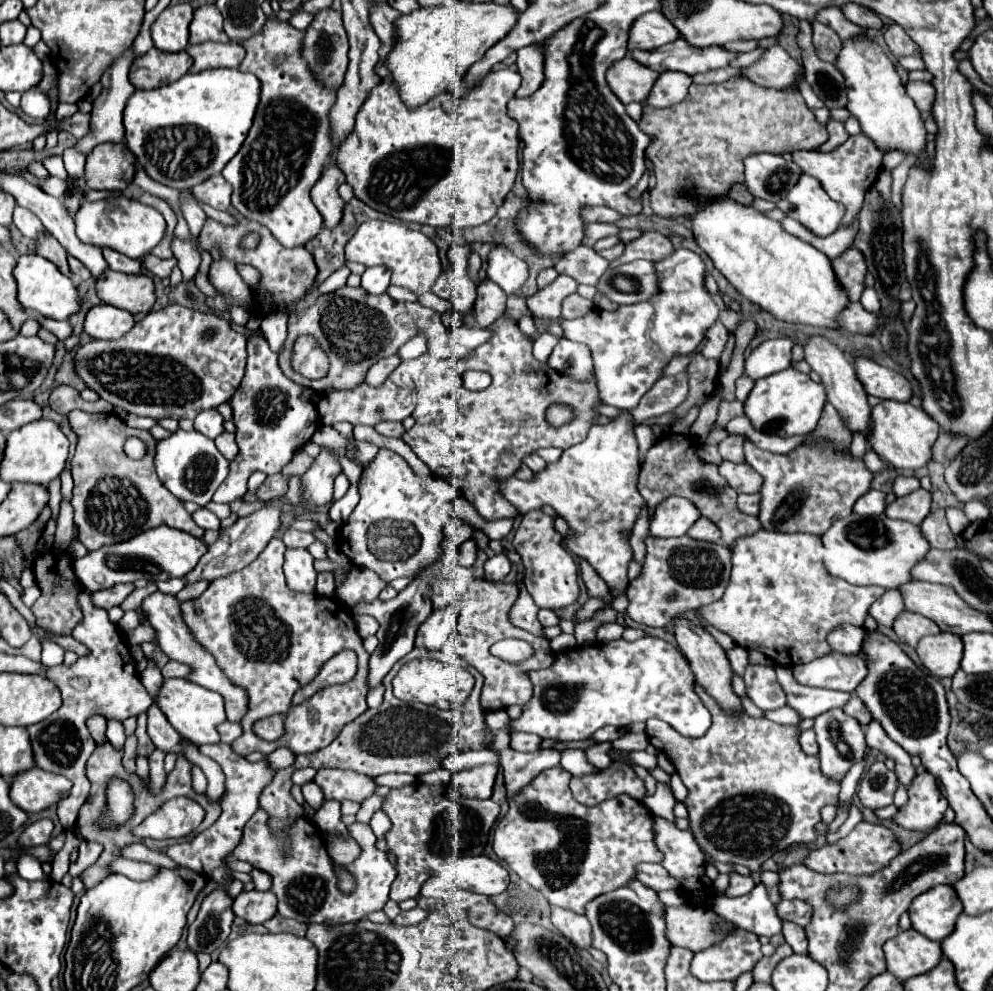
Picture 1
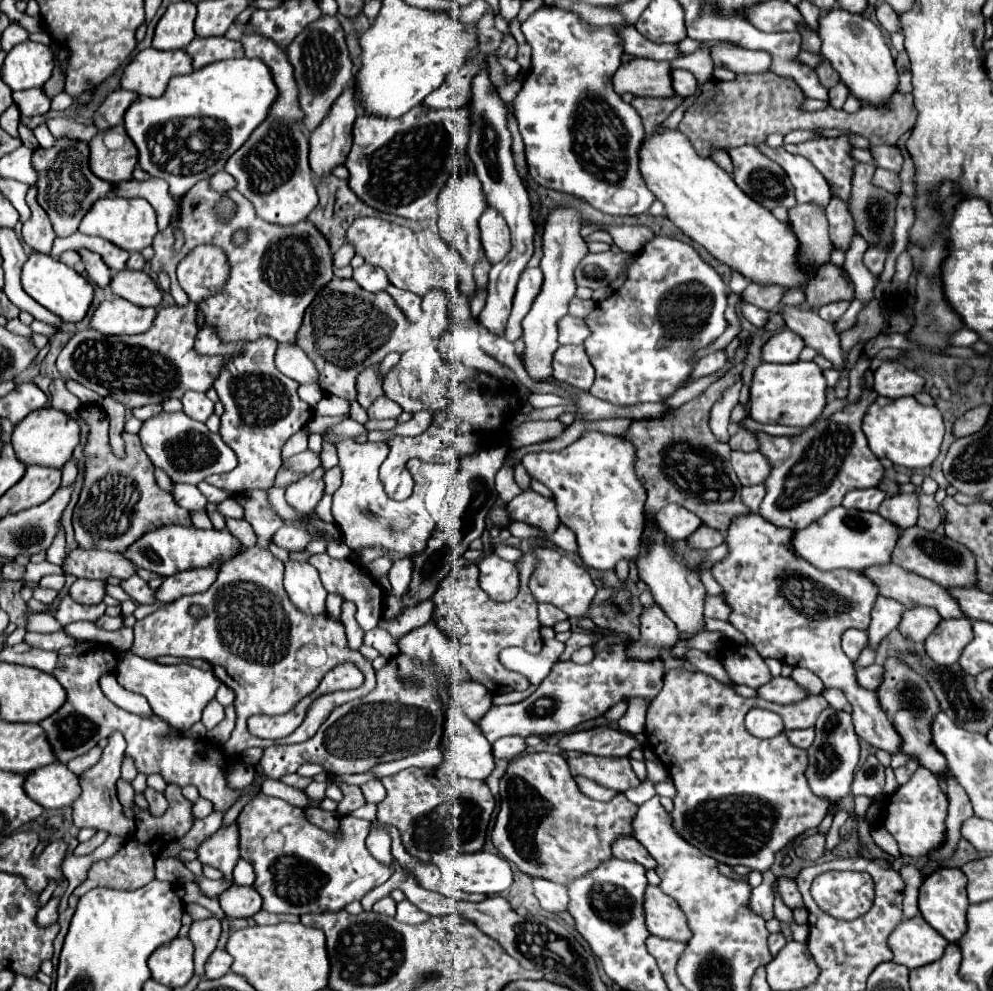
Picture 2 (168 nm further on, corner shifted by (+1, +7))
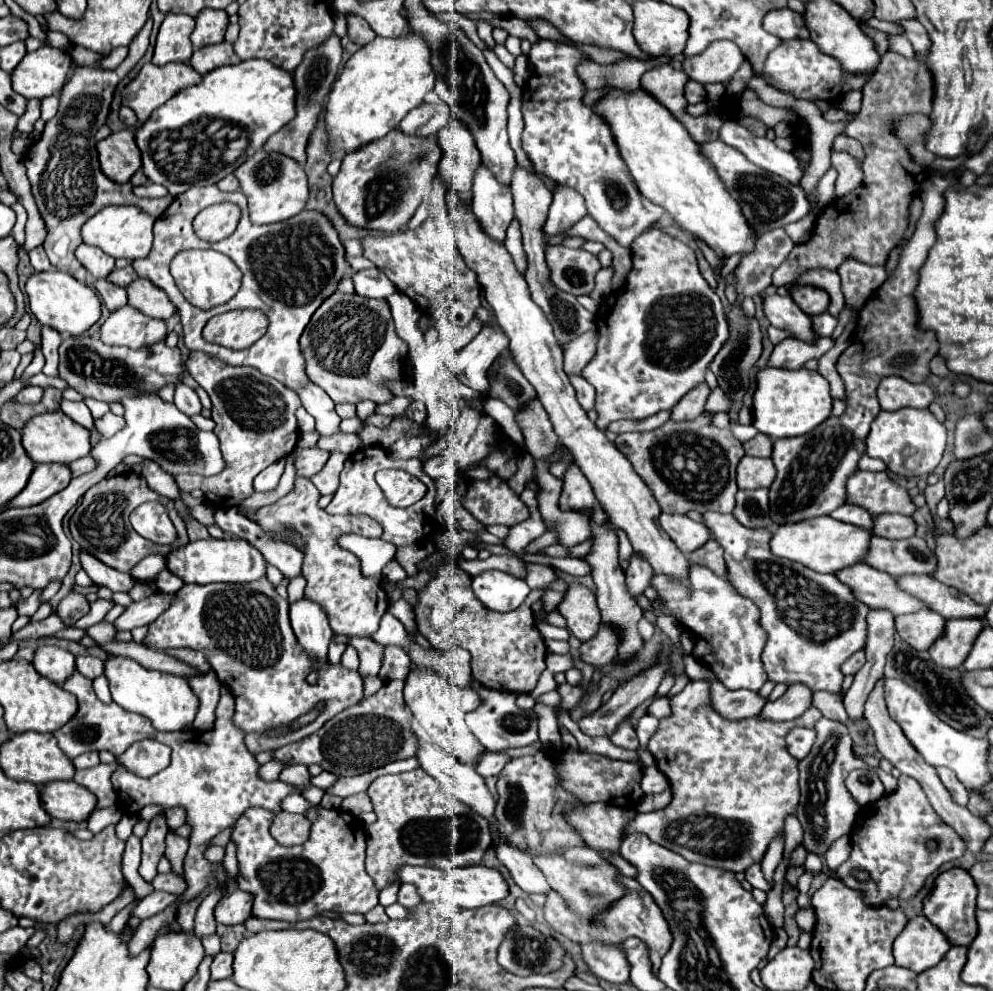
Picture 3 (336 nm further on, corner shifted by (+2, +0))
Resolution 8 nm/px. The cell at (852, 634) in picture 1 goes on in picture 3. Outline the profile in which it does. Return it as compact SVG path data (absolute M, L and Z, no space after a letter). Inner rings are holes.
M858 650L856 654L852 654L852 656L840 666L840 672L842 672L844 676L854 676L854 674L864 666L864 662L866 662L864 650Z

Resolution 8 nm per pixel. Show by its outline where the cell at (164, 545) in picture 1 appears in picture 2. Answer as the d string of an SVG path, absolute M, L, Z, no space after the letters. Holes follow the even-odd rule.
M165 525L145 533L133 545L129 545L121 555L131 561L137 569L153 571L161 577L175 575L179 571L187 571L193 567L207 567L217 557L227 557L227 561L241 551L241 543L227 531L227 529L197 529L197 527L183 527L183 525Z

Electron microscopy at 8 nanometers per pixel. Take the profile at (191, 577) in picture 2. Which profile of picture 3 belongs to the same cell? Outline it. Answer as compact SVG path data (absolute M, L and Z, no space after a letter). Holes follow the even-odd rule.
M154 592L152 596L130 604L124 610L124 614L114 620L114 628L120 632L120 630L134 630L138 626L148 626L168 608L170 600L172 600L172 594Z

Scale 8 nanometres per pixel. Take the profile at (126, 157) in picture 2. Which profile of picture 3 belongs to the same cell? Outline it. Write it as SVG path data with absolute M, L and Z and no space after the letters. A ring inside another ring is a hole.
M132 130L114 132L108 138L100 140L96 148L104 174L118 184L128 182L142 166L140 150L136 146Z

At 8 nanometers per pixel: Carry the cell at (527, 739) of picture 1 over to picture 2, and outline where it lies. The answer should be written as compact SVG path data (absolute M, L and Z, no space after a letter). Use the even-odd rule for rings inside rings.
M509 735L509 737L501 737L493 743L493 753L495 757L505 757L505 759L513 759L517 755L521 755L527 749L525 737L519 735Z

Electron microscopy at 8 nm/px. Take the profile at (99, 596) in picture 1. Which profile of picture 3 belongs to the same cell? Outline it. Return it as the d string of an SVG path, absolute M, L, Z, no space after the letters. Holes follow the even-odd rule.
M68 594L56 608L58 618L66 624L66 626L74 626L78 618L82 618L84 612L88 612L88 600L82 594Z

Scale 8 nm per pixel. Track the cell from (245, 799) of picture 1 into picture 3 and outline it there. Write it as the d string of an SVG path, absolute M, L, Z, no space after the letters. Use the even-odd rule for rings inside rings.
M218 888L216 892L212 892L210 896L206 896L194 916L194 936L202 938L202 936L210 936L216 932L216 920L214 920L214 906L216 902L226 894L226 888Z

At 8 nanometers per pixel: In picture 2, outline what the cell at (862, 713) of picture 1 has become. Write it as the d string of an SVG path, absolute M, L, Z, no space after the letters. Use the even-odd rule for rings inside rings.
M825 689L823 697L829 701L831 707L843 709L843 711L851 711L851 703L845 699L845 695L841 691L837 691L837 689Z

